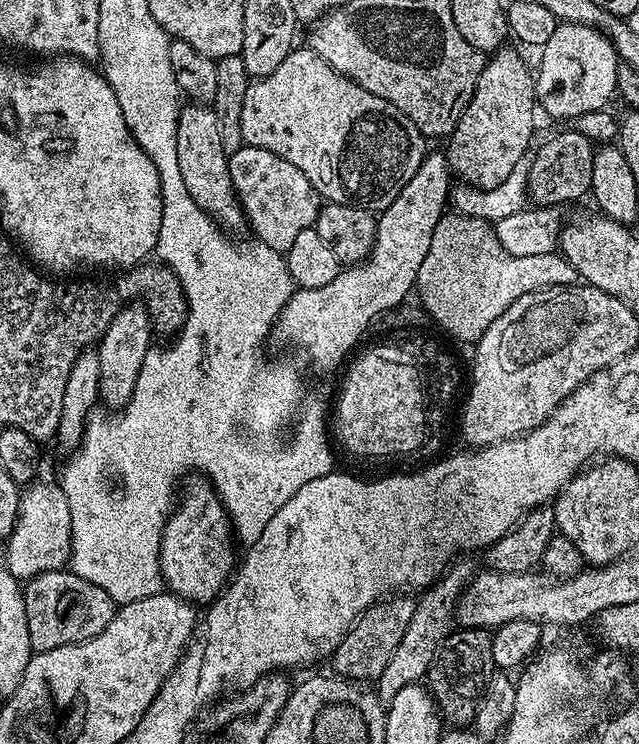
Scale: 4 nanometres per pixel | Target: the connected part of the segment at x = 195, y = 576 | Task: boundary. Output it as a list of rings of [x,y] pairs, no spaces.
[[[204,478],[185,479],[179,489],[174,511],[169,515],[162,530],[160,573],[164,579],[164,588],[171,592],[173,596],[190,600],[196,606],[204,606],[215,600],[224,591],[238,560],[238,552],[236,556],[235,550],[232,549],[232,540],[234,544],[232,522],[229,520],[228,512],[215,488]]]

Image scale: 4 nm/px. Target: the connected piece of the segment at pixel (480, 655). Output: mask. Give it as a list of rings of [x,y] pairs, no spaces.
[[[466,628],[451,633],[450,646],[436,653],[426,677],[426,687],[436,699],[441,717],[452,723],[449,725],[468,726],[475,721],[476,707],[493,672],[492,637],[485,629]]]

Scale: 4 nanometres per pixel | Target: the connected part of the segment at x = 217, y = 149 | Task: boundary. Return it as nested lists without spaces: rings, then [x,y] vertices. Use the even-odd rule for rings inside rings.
[[[188,102],[179,109],[176,121],[178,122],[178,167],[182,170],[182,182],[186,182],[186,190],[190,192],[190,198],[194,200],[202,208],[207,216],[212,217],[217,224],[220,225],[221,229],[227,230],[229,233],[236,232],[241,227],[245,227],[246,221],[244,219],[244,211],[240,208],[240,199],[236,197],[236,191],[234,186],[230,182],[230,170],[228,169],[228,158],[230,153],[226,150],[222,150],[222,134],[218,131],[218,118],[214,118],[211,107],[208,104],[198,104],[195,102]]]

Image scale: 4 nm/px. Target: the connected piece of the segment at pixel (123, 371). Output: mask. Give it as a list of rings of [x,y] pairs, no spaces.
[[[139,302],[125,304],[110,322],[110,326],[98,341],[100,353],[100,400],[108,403],[107,407],[119,410],[127,404],[134,394],[142,362],[153,347],[154,329],[148,318],[148,309]]]

